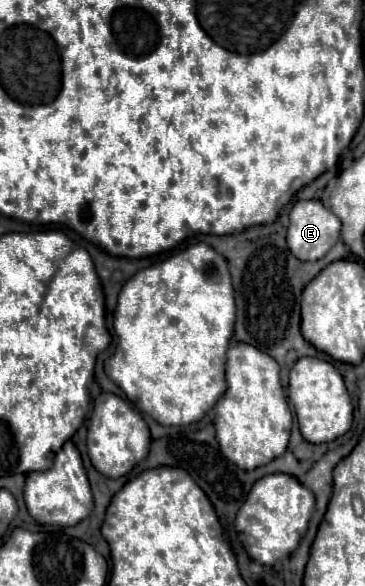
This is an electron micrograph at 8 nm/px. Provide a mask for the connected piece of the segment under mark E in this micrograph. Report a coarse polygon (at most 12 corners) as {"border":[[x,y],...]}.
{"border":[[296,201],[288,247],[322,259],[340,239],[338,217],[320,201]]}

